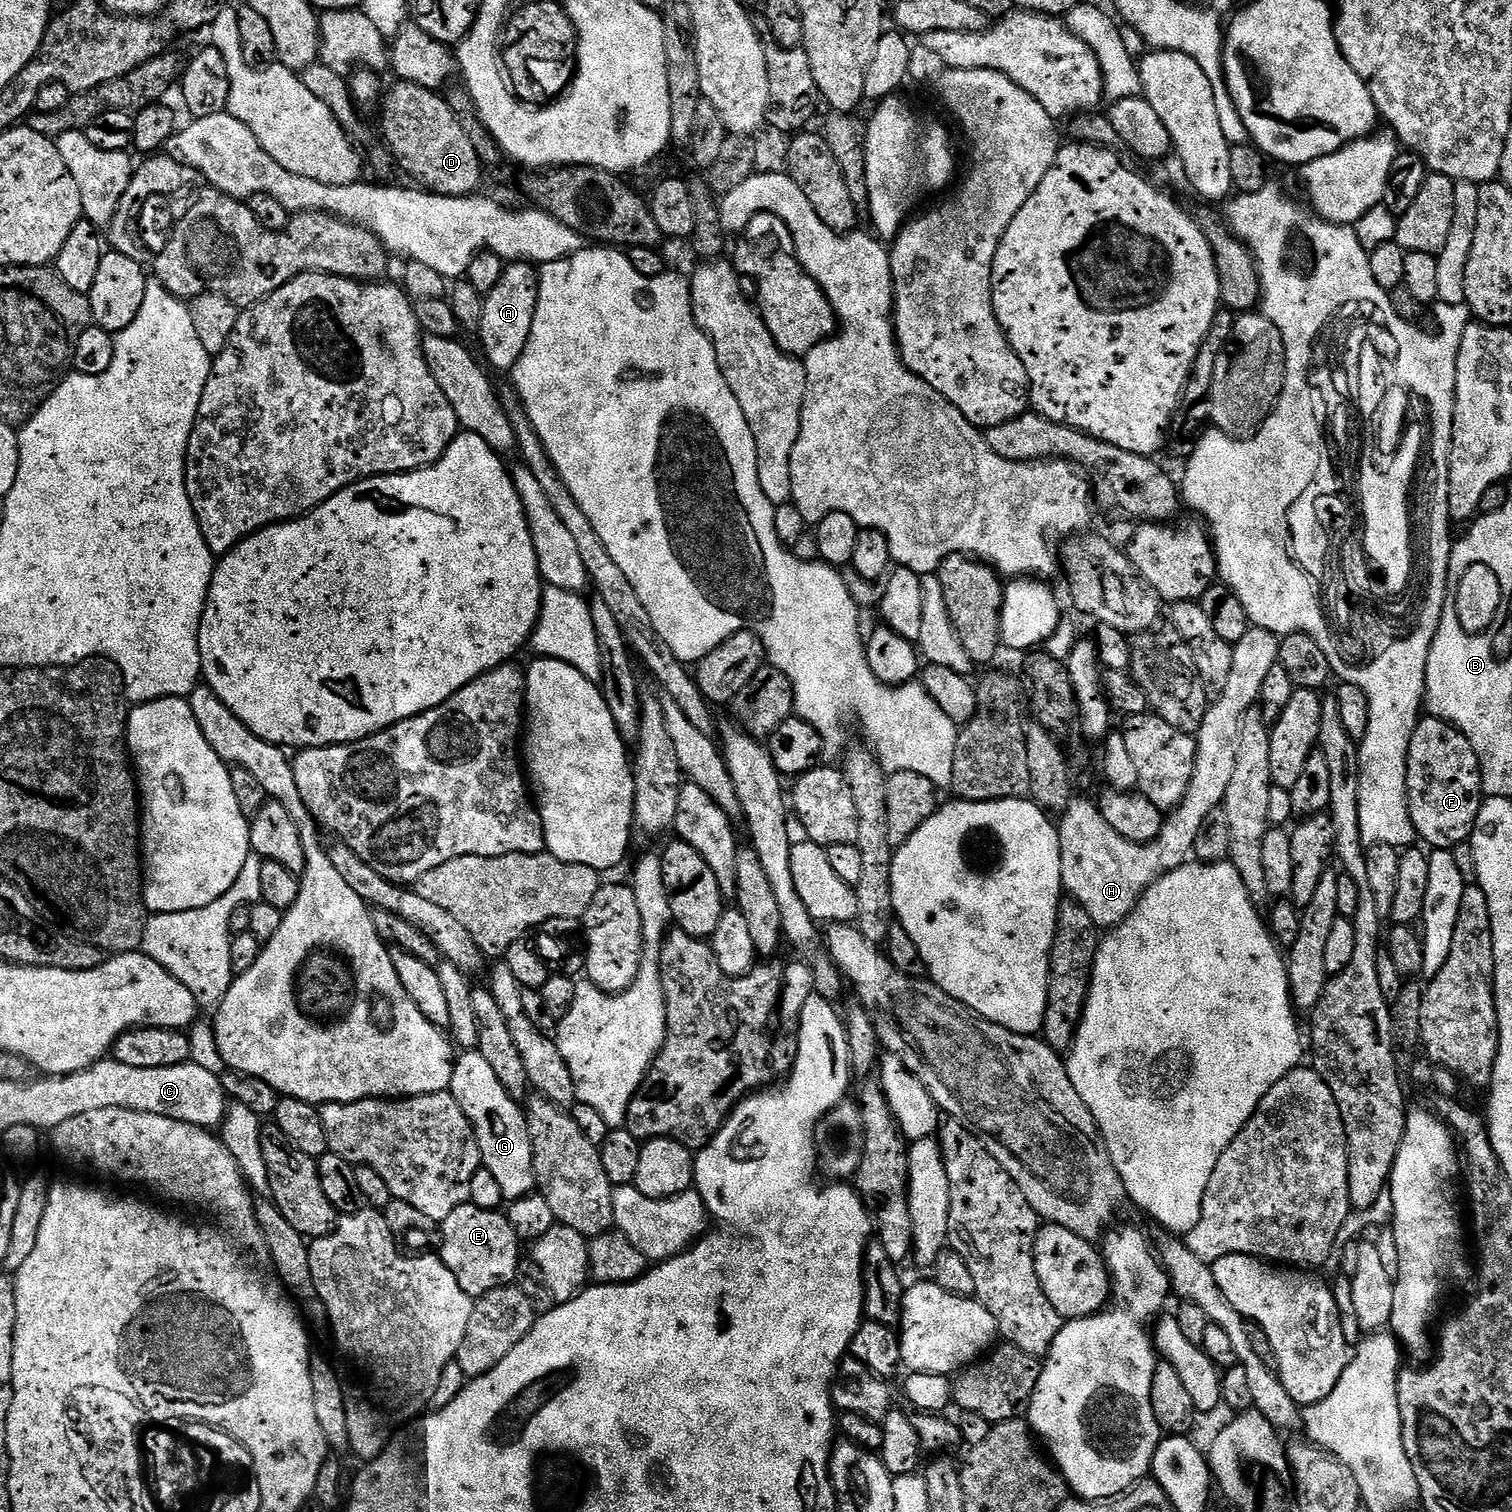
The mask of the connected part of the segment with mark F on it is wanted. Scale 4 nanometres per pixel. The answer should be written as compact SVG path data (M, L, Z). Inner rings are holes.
M1425 715L1421 718L1416 723L1408 747L1406 790L1412 825L1417 837L1425 840L1423 843L1429 849L1450 850L1471 841L1484 783L1480 777L1478 754L1474 754L1474 746L1470 746L1466 734L1437 716Z

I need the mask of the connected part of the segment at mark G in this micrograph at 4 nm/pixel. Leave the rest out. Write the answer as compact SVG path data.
M464 1050L455 1057L452 1065L452 1097L462 1106L462 1114L476 1130L480 1147L481 1165L494 1174L505 1201L511 1202L531 1196L537 1191L536 1175L532 1165L532 1147L528 1122L523 1107L506 1094L502 1082L498 1082L493 1068L482 1058L478 1050Z

